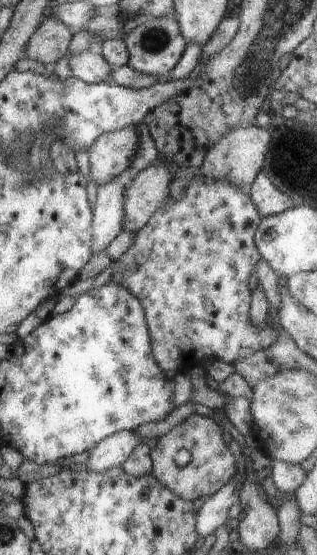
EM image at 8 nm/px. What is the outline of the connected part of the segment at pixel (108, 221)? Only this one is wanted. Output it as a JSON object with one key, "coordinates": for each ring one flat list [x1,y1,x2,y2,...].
{"coordinates":[[117,178,99,185,97,190,97,201,92,209,93,225,93,253,99,253,119,235,123,229,123,219,125,219,125,185]]}

